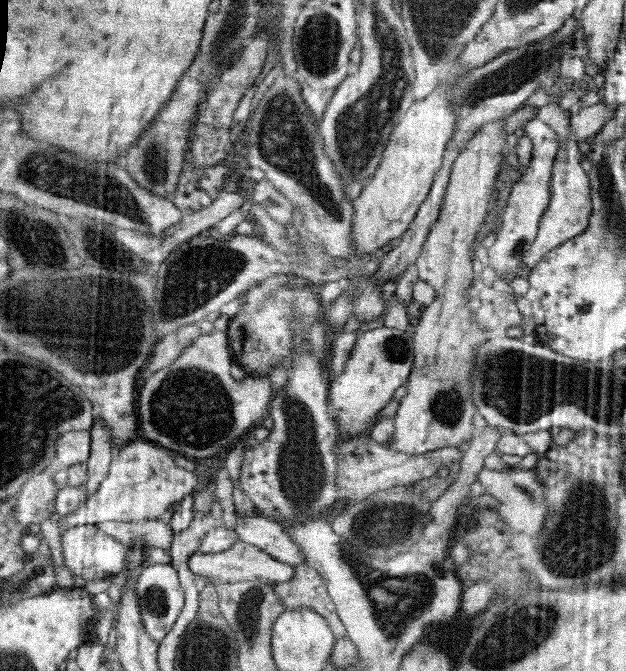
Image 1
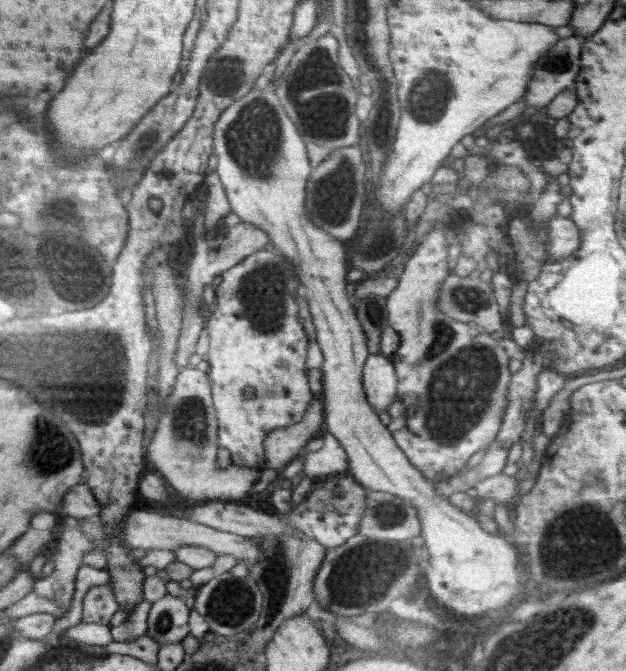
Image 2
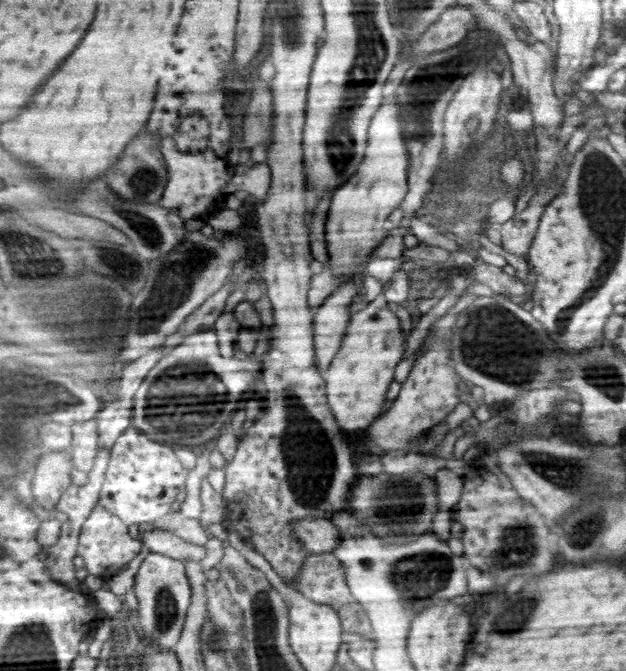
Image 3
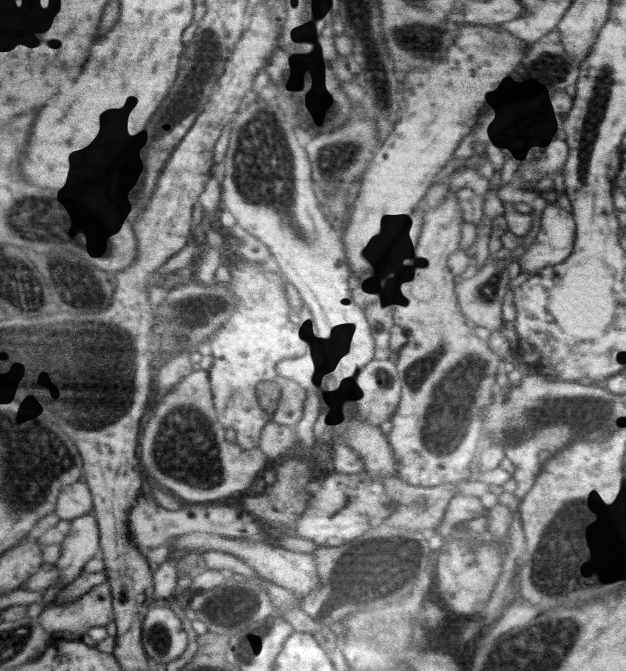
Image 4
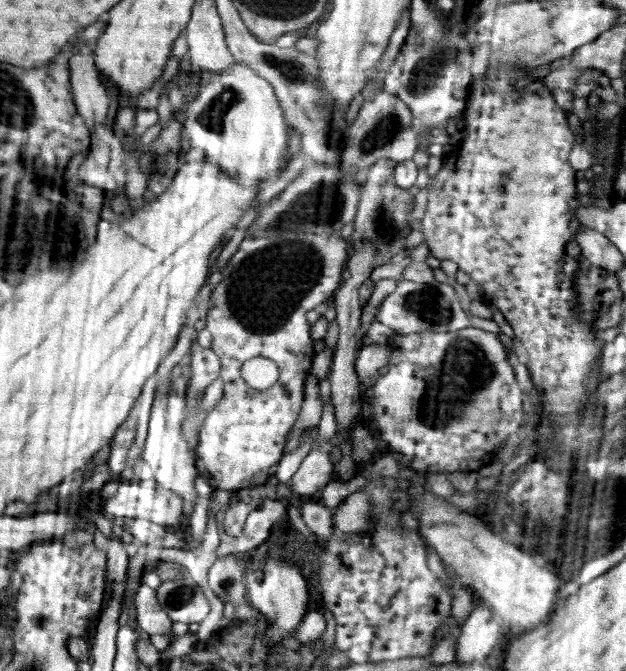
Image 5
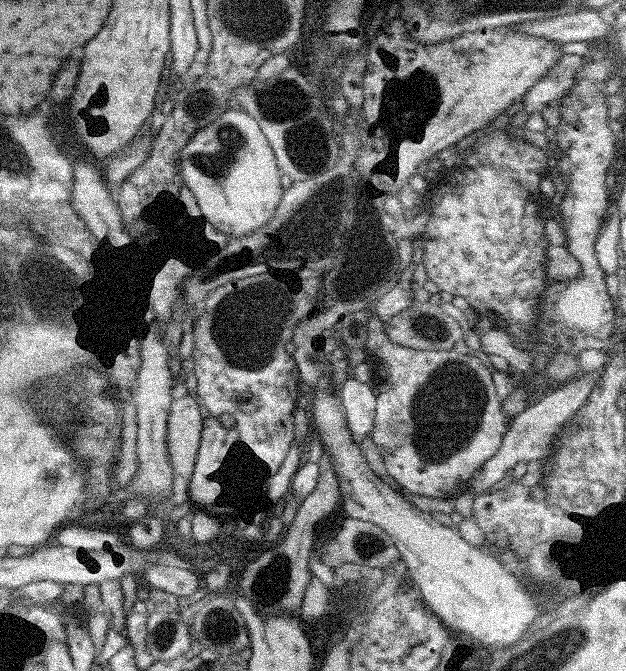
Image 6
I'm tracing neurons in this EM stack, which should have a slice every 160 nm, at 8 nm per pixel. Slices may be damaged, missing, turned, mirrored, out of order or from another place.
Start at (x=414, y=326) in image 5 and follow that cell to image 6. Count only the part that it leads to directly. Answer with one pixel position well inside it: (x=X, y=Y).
(x=423, y=327)

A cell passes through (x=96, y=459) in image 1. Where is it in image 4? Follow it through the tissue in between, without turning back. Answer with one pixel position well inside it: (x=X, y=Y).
(x=83, y=542)

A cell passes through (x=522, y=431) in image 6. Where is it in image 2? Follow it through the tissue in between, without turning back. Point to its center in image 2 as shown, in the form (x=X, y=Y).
(x=496, y=459)

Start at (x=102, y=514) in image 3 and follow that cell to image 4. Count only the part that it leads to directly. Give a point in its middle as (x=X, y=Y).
(x=94, y=609)

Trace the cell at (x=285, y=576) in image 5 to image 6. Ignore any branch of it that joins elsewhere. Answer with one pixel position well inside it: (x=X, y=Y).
(x=281, y=663)

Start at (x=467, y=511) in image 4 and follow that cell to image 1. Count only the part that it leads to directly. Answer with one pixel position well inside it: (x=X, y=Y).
(x=521, y=493)

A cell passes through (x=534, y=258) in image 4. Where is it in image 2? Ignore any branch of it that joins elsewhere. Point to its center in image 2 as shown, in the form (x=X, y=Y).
(x=564, y=237)

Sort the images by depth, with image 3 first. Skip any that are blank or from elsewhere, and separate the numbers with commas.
3, 1, 4, 2, 6, 5

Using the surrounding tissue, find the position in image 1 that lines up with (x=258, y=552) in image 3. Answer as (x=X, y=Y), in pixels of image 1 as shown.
(x=250, y=569)

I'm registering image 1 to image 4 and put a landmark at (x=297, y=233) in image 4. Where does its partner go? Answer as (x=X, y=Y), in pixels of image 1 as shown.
(x=314, y=192)

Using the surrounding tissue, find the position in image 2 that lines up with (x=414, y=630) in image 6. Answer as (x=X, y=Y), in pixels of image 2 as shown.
(x=422, y=604)

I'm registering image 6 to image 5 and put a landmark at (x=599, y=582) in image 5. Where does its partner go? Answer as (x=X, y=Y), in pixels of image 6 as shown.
(x=590, y=604)

